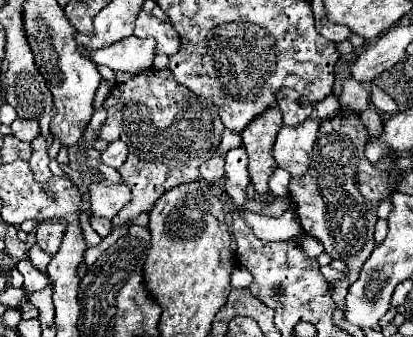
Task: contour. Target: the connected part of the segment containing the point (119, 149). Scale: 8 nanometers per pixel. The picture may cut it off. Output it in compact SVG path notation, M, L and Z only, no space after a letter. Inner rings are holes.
M114 140L108 144L108 148L102 152L102 162L112 166L112 168L120 168L124 162L126 162L126 154L128 154L128 148L122 140Z

